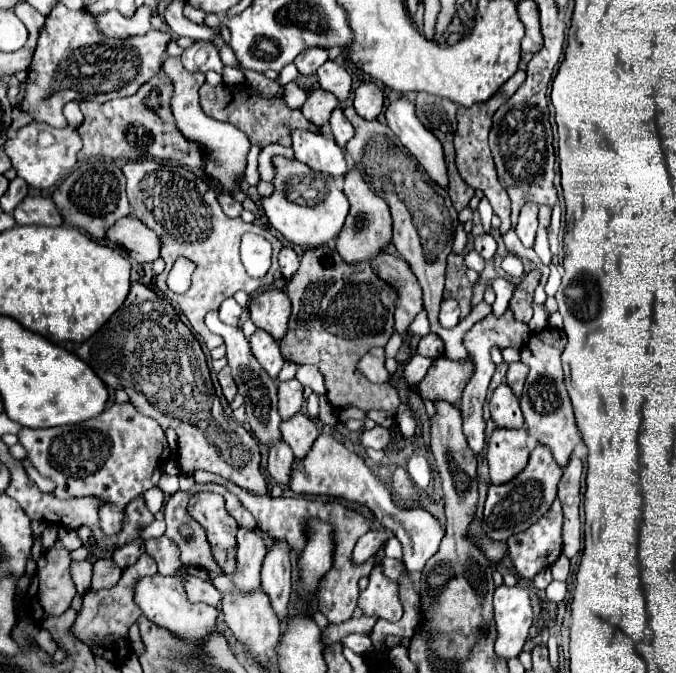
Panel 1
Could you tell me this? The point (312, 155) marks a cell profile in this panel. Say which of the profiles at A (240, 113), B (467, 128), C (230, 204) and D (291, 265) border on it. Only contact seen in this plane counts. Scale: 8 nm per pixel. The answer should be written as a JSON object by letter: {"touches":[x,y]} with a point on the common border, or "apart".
{"A":{"touches":[296,129]},"B":"apart","C":"apart","D":"apart"}

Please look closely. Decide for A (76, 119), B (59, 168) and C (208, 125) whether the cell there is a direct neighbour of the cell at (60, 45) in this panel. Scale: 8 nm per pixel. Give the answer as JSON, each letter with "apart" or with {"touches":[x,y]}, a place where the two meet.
{"A":{"touches":[64,114]},"B":{"touches":[50,125]},"C":{"touches":[162,64]}}

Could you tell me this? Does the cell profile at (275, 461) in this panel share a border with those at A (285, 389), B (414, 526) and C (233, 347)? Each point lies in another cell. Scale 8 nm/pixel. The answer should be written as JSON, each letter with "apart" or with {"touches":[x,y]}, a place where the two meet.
{"A":"apart","B":{"touches":[291,473]},"C":{"touches":[275,442]}}

